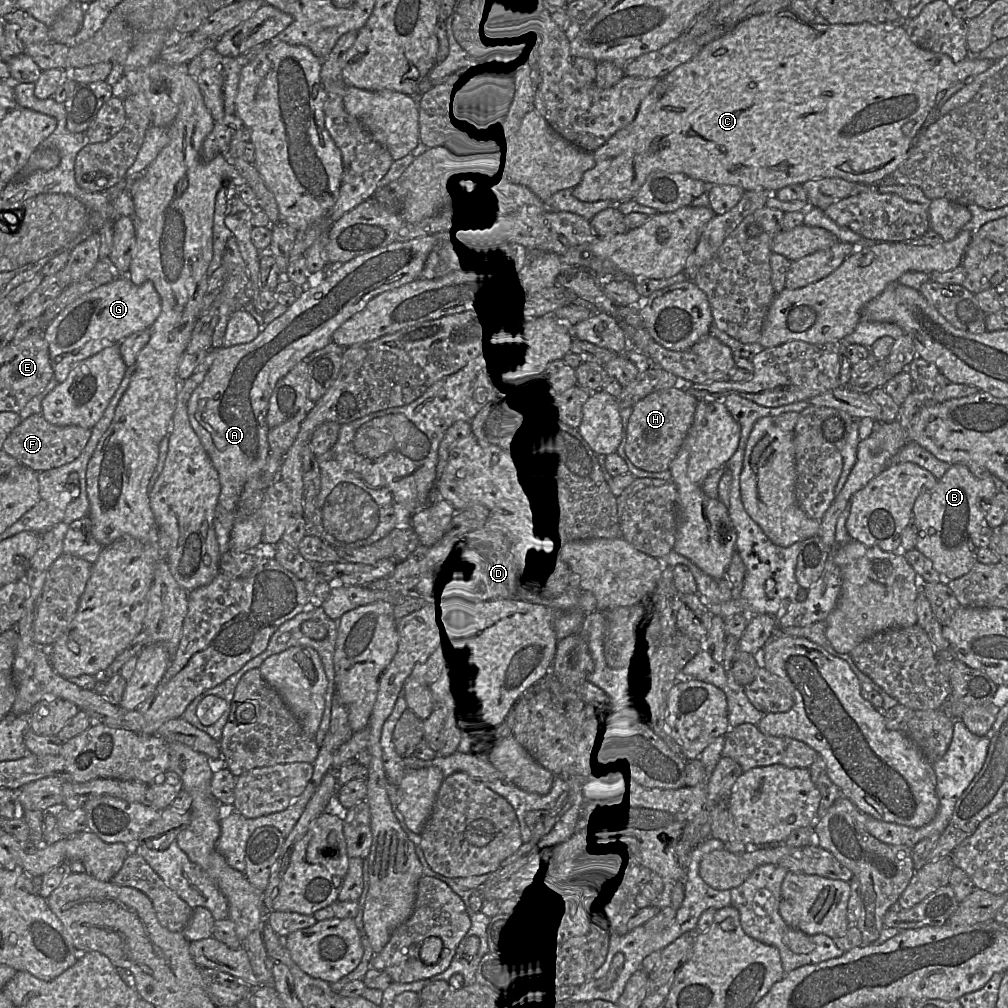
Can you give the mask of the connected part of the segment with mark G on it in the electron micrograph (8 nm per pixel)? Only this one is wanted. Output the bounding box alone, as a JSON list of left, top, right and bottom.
[43,276,160,383]

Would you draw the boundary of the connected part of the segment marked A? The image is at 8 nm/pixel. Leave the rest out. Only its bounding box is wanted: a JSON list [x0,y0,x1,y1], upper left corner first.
[187,236,438,553]

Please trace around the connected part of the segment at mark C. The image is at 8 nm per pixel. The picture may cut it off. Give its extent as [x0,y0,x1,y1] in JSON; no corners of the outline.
[572,7,994,203]

